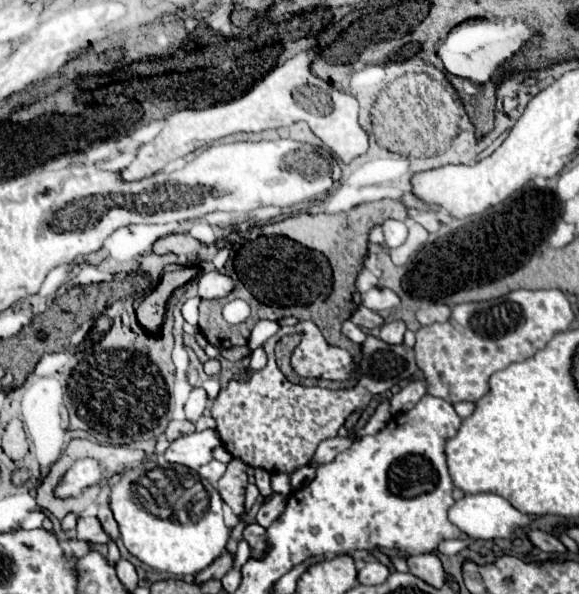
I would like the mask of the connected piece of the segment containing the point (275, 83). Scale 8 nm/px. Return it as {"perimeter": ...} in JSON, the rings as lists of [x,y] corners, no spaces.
{"perimeter":[[[304,51],[304,53],[288,59],[286,63],[272,67],[266,73],[262,71],[260,77],[256,73],[254,85],[232,101],[218,103],[218,105],[204,107],[204,109],[178,109],[178,111],[174,111],[166,119],[166,125],[162,127],[162,131],[150,143],[144,143],[138,149],[136,159],[128,167],[118,171],[120,179],[122,181],[138,181],[138,179],[150,177],[152,173],[160,171],[162,165],[172,161],[174,155],[184,157],[192,151],[196,154],[191,155],[190,163],[194,163],[194,159],[202,151],[206,151],[208,147],[231,145],[232,143],[227,141],[221,140],[217,143],[214,141],[220,137],[232,135],[232,133],[240,133],[240,131],[258,133],[258,131],[266,131],[266,129],[288,127],[296,121],[306,121],[308,127],[312,129],[312,133],[338,159],[342,159],[342,163],[350,163],[354,157],[364,155],[368,151],[368,133],[358,123],[358,101],[350,95],[336,91],[330,83],[326,83],[310,73],[308,65],[310,65],[312,57],[316,57],[316,55],[318,55],[316,51]]]}

